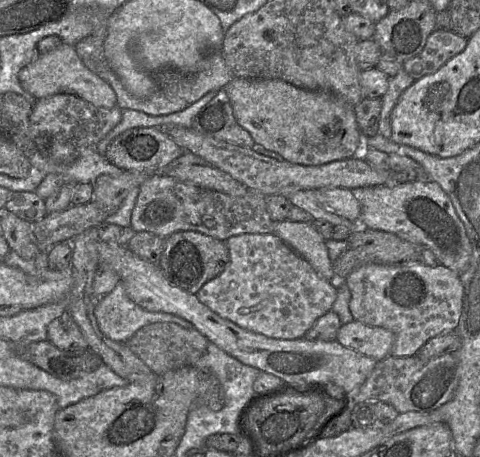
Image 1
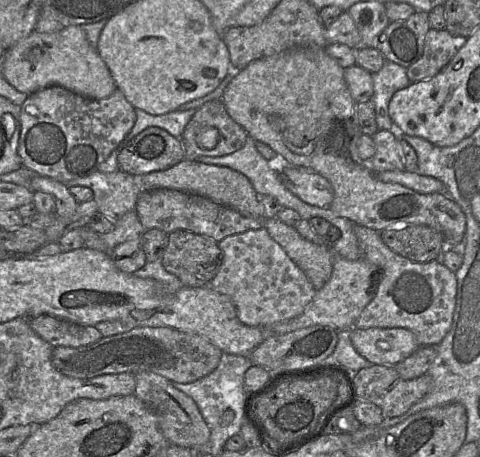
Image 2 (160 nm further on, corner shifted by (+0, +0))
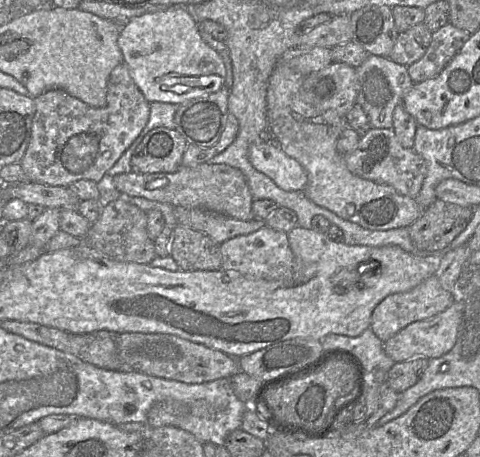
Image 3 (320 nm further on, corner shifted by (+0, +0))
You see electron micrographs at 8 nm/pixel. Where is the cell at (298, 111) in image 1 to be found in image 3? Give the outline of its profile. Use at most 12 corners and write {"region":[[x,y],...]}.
{"region":[[278,60],[270,133],[307,172],[305,196],[366,229],[411,226],[425,210],[349,171],[346,116],[307,103]]}

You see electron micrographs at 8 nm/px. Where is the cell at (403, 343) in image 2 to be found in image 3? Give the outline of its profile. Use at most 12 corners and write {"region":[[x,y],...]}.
{"region":[[464,303],[409,324],[384,342],[394,362],[438,358],[457,340]]}

